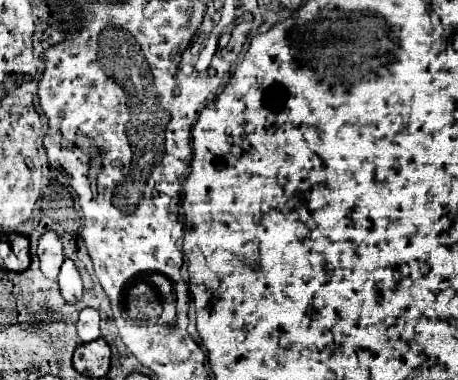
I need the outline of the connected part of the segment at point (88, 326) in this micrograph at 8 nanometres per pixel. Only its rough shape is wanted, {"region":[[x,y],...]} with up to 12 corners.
{"region":[[95,309],[79,313],[77,333],[83,343],[95,341],[99,313]]}

